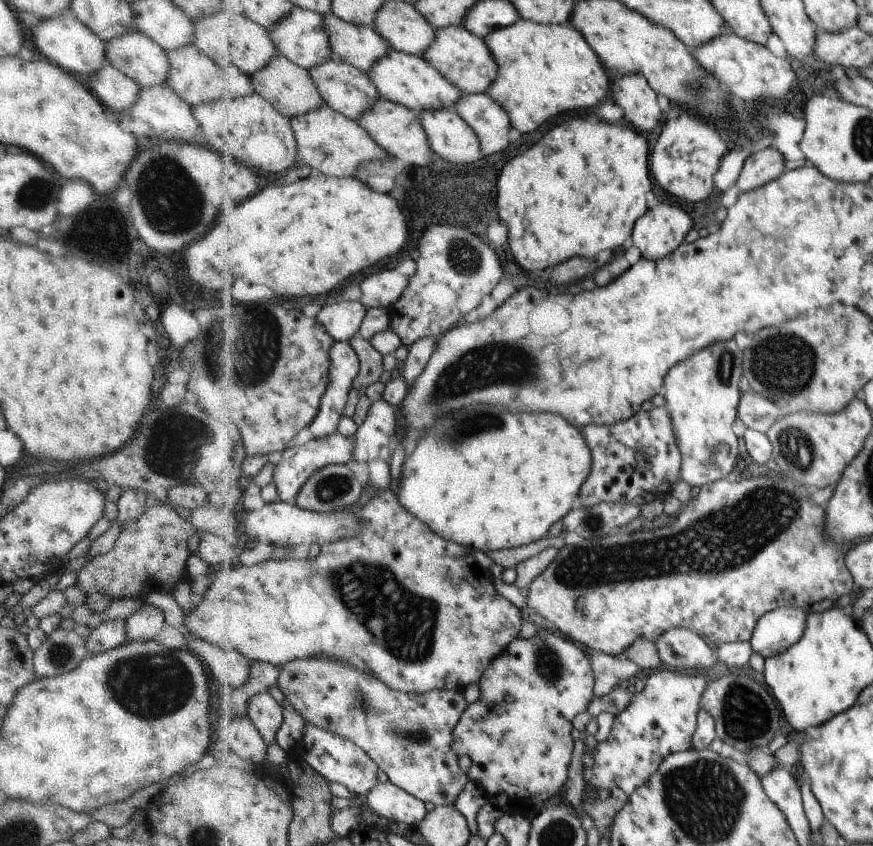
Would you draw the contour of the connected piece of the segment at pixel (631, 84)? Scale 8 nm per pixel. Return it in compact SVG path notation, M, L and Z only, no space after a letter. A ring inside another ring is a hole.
M616 74L611 90L616 104L624 110L624 118L636 130L654 130L662 110L658 106L655 90L643 74Z

